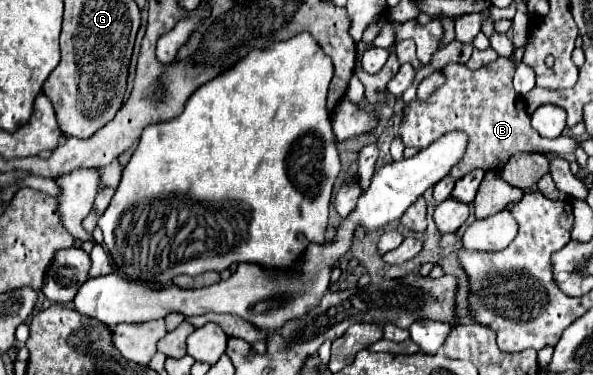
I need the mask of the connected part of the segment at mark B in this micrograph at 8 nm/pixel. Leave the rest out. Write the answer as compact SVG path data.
M499 57L491 65L481 67L481 71L471 71L461 63L449 63L443 69L443 73L447 77L445 85L441 85L427 101L421 101L417 96L413 101L409 101L399 125L399 135L405 147L425 149L433 139L441 137L447 131L457 129L467 133L469 145L465 157L449 173L453 181L461 179L473 169L483 169L483 171L501 169L511 155L523 151L555 153L555 155L565 155L575 151L577 141L573 137L559 135L557 139L543 139L531 127L529 115L525 111L525 105L521 105L521 101L517 113L515 91L511 83L515 73L515 63L511 59Z

